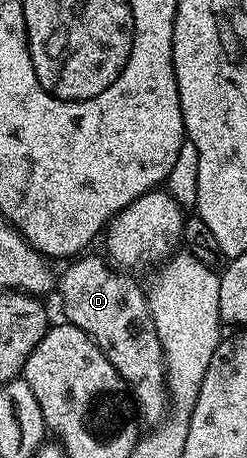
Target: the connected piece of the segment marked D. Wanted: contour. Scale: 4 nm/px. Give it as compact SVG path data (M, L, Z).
M87 255L73 258L67 264L69 267L65 269L64 276L61 279L59 276L58 291L60 287L60 303L64 306L63 318L82 329L82 333L86 333L95 341L98 349L102 349L106 361L114 365L114 369L124 378L124 384L132 392L139 418L148 425L158 424L168 412L168 376L164 370L164 350L162 343L158 341L158 329L154 329L145 288L140 288L128 276L131 274L113 267L107 258L100 256L99 259L96 255Z

